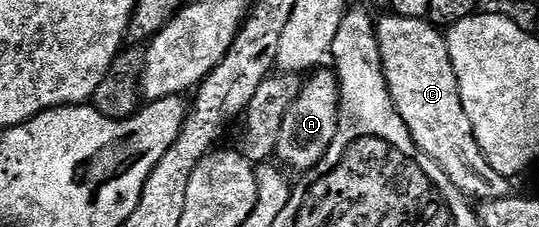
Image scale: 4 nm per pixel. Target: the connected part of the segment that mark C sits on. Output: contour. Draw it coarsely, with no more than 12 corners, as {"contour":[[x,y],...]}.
{"contour":[[375,23],[416,147],[481,199],[509,193],[462,108],[445,35]]}

